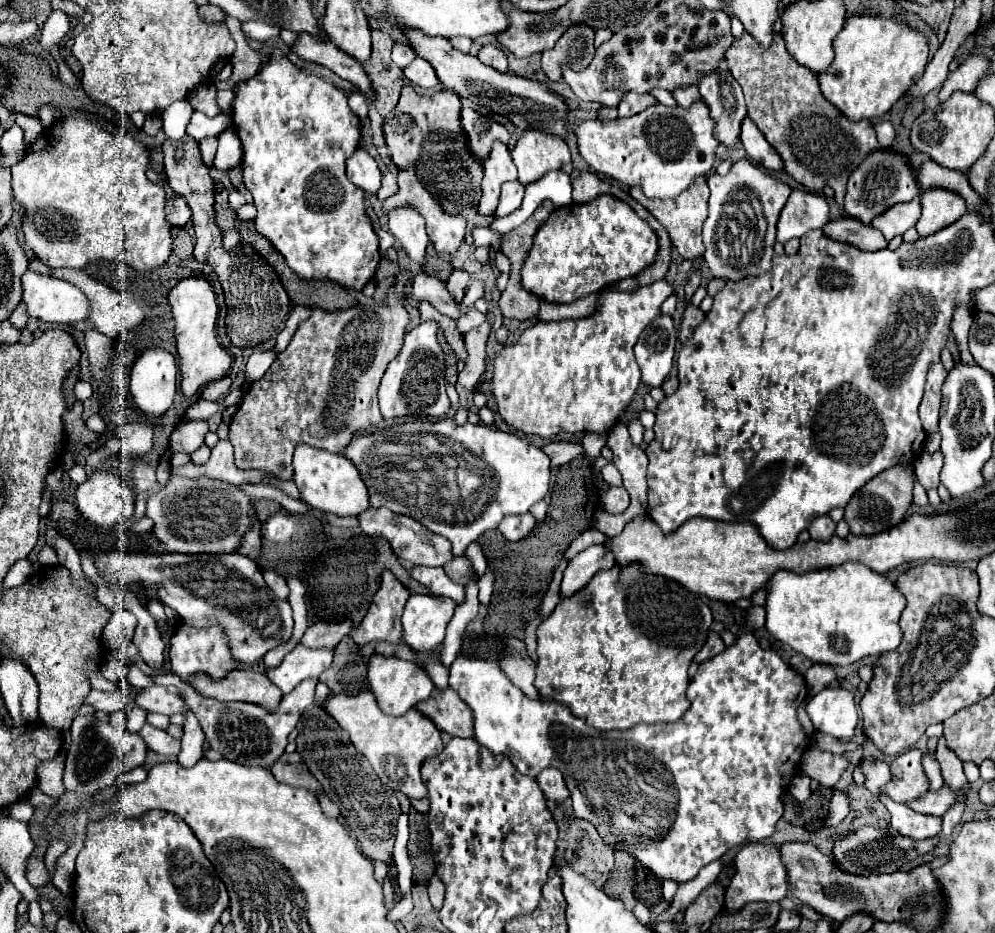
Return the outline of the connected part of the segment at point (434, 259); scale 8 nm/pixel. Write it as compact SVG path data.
M429 243L427 245L427 261L425 261L425 267L423 267L425 273L431 273L435 277L439 277L441 281L447 281L451 271L453 271L453 265L449 261L445 261L439 253L433 251L433 245Z

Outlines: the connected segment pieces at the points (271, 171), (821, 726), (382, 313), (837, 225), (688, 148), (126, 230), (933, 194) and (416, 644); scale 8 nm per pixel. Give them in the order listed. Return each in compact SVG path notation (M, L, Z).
M275 47L273 55L269 59L269 63L265 63L259 73L247 81L241 81L235 85L235 101L233 101L233 125L235 131L243 143L243 159L241 159L241 169L243 169L243 179L245 179L245 187L251 191L253 195L253 203L257 207L257 217L255 217L255 227L257 231L267 237L275 249L285 257L287 265L303 279L331 279L335 283L339 283L341 287L347 289L355 289L361 291L375 275L377 265L381 261L381 253L379 253L379 237L373 231L371 225L371 217L365 213L365 197L363 197L363 189L359 189L357 185L353 185L347 175L345 175L345 161L347 155L351 155L351 151L355 151L355 147L359 145L359 137L361 137L361 123L359 117L349 109L347 105L347 95L343 91L339 91L335 85L315 77L315 75L307 75L305 71L297 69L285 55L281 55L281 51Z
M827 687L807 703L807 713L817 731L843 741L853 737L857 707L851 691L843 687Z
M401 271L395 277L395 285L389 291L389 299L385 305L351 307L347 309L347 321L345 311L327 313L311 309L313 315L301 323L293 341L283 353L277 355L277 361L269 367L269 371L253 383L251 391L243 399L243 405L233 415L233 423L229 427L229 441L235 447L235 465L239 469L263 469L281 479L291 479L291 457L299 443L341 453L349 439L353 439L361 431L377 431L377 425L383 419L377 403L381 375L393 355L399 353L409 323L409 315L401 305L401 299L407 293L409 279L411 275L407 271Z
M839 219L839 221L829 221L823 225L825 237L841 243L855 245L863 251L879 251L887 248L887 241L883 234L875 227L863 227L857 219Z
M703 101L689 109L655 105L641 115L617 121L581 121L573 125L581 157L605 177L627 187L639 185L651 199L673 199L685 191L693 179L709 173L719 147L713 137L713 121Z
M63 117L61 121L53 123L47 133L41 137L35 139L35 143L27 149L25 157L21 161L17 161L13 167L11 167L11 173L13 173L13 193L15 193L15 199L23 205L25 209L25 217L23 217L23 223L21 223L21 231L23 231L23 241L25 245L49 267L73 267L73 269L83 269L87 263L91 261L97 261L97 259L119 259L139 271L151 271L159 265L163 265L171 253L171 243L173 243L173 237L171 237L171 223L165 219L165 189L151 183L147 179L147 169L149 169L149 163L151 163L151 149L135 139L131 133L123 128L118 129L118 133L109 133L105 129L101 129L97 123L89 121L89 119L83 119L83 117Z
M923 191L921 205L923 215L917 221L917 231L921 237L929 237L949 227L965 211L963 199L959 195L953 195L951 191Z
M411 595L403 613L403 641L415 651L429 651L441 645L453 613L455 603L451 599Z

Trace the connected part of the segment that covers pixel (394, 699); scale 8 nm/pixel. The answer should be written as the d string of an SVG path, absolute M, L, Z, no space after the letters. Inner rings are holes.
M371 657L369 659L369 687L377 697L379 707L387 713L387 715L405 715L411 707L415 707L419 701L425 701L431 691L435 689L431 677L417 665L411 661L401 661L397 657Z

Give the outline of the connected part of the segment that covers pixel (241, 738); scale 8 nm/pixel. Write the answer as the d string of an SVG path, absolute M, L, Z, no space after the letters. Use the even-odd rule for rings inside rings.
M155 675L151 677L155 685L177 685L185 691L185 705L197 715L201 729L205 731L211 749L217 749L225 755L225 759L241 763L241 765L259 765L259 767L271 767L283 753L287 747L287 735L295 729L297 721L301 719L303 711L313 703L315 697L315 687L319 683L319 679L305 679L303 683L299 683L289 695L285 695L285 699L279 705L279 711L269 713L263 711L263 707L255 707L253 703L221 703L217 699L209 699L203 697L201 693L197 693L193 687L185 685L185 683L171 683L173 675Z

